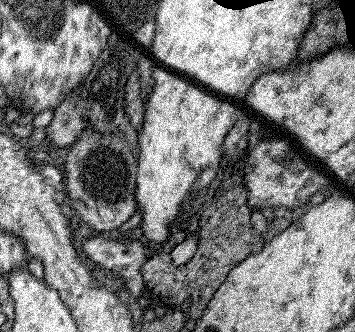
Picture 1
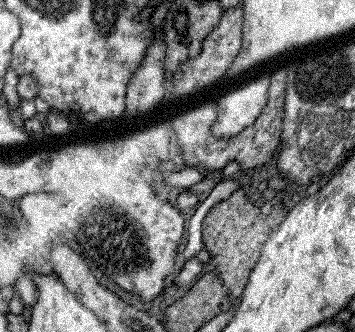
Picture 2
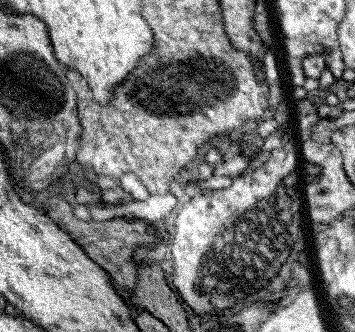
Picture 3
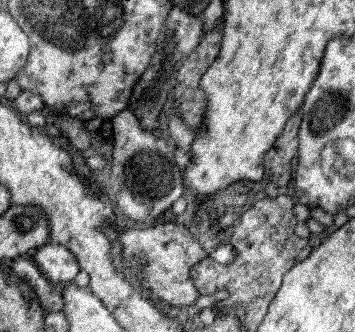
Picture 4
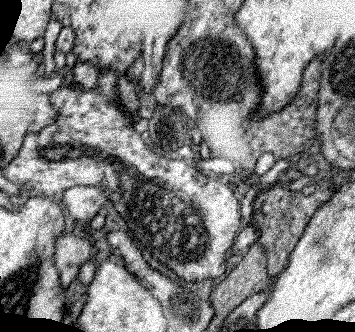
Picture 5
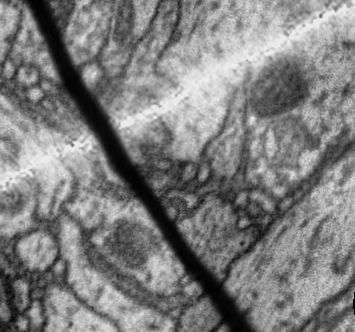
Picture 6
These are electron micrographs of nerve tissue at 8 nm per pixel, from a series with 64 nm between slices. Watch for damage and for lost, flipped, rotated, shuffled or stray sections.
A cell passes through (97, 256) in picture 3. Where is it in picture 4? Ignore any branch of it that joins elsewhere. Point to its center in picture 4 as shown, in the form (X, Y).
(264, 242)

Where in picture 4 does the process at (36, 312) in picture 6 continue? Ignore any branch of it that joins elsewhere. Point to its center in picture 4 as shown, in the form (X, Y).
(56, 321)

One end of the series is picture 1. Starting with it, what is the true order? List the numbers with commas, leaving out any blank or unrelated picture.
1, 4, 6, 2, 5, 3

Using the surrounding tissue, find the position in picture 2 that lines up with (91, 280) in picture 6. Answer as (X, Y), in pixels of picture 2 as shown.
(76, 261)

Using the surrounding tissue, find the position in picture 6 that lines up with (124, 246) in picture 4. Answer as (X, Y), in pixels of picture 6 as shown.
(105, 227)

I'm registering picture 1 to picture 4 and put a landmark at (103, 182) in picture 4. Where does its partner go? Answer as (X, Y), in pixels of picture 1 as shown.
(56, 171)

